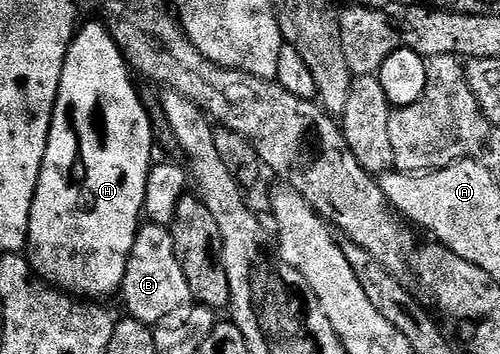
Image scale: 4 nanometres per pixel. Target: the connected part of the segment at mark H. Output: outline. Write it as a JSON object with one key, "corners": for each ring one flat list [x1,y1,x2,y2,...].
{"corners":[[99,20,82,25,72,34,62,67,46,155,30,207,26,256,41,281,80,299,104,299,100,297,110,296,124,284,128,256,142,224,148,174,154,164,154,134,145,102,140,102,132,86,133,74,108,29]]}

